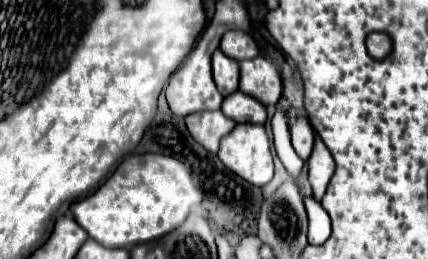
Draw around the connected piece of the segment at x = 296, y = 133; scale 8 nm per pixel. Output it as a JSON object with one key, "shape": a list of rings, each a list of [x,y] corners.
{"shape":[[[300,112],[298,118],[296,118],[296,122],[292,124],[290,136],[296,154],[302,160],[306,160],[310,156],[310,152],[312,152],[312,146],[314,146],[314,130],[312,130],[310,120],[308,120],[308,116],[304,112]]]}

